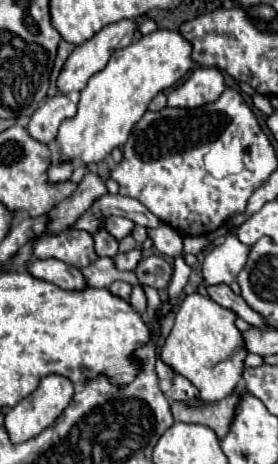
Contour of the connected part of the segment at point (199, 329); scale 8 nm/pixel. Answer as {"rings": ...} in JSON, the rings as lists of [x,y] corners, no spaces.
{"rings":[[[197,292],[187,294],[177,308],[175,326],[161,350],[161,358],[173,368],[175,374],[183,374],[201,390],[199,400],[203,404],[223,400],[237,388],[237,382],[241,380],[247,348],[243,342],[243,332],[235,326],[237,318],[239,316],[233,310],[219,306],[211,298]]]}

